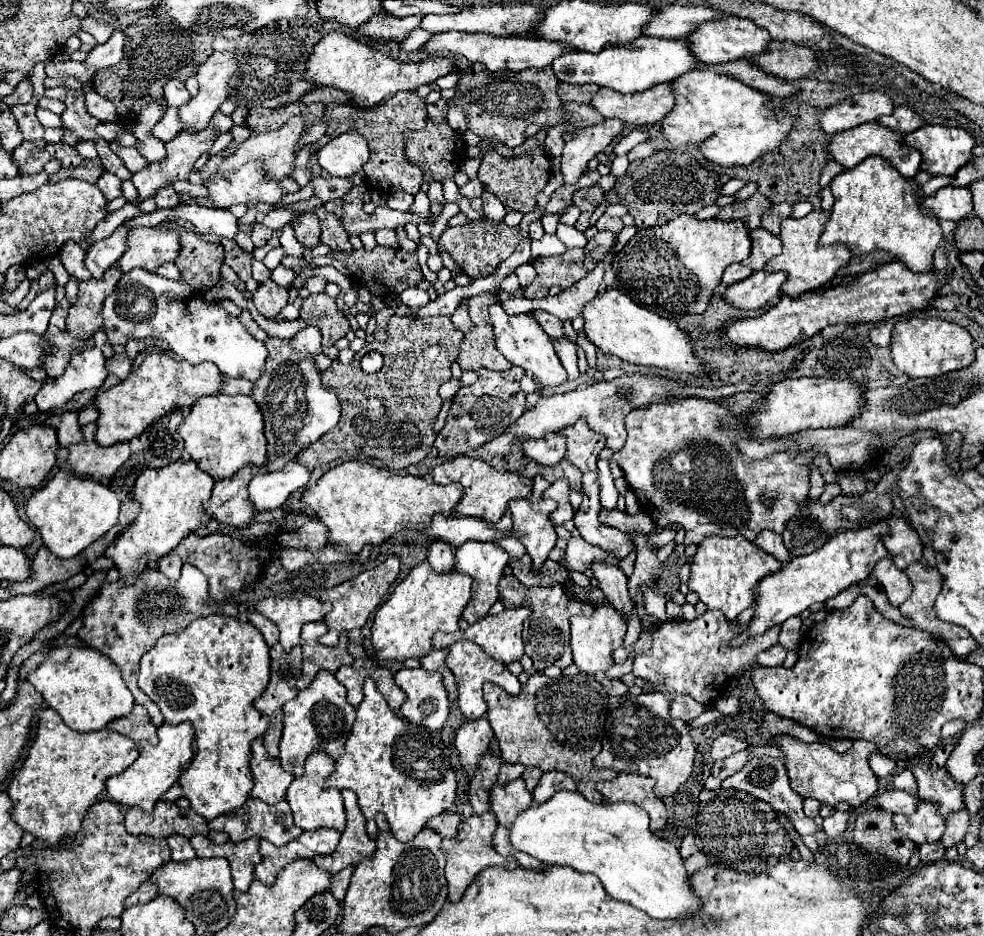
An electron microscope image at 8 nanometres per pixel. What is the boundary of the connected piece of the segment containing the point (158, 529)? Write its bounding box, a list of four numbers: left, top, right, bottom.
[106,461,214,583]

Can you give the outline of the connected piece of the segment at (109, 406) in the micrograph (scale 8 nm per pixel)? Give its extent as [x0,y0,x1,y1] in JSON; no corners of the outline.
[96,349,222,447]

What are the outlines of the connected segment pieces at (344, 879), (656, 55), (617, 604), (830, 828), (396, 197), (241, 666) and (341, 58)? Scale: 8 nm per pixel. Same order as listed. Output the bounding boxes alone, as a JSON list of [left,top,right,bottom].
[[330,867,354,901],[552,35,698,93],[592,563,634,619],[822,811,850,839],[386,193,414,211],[140,615,270,821],[302,31,454,107]]

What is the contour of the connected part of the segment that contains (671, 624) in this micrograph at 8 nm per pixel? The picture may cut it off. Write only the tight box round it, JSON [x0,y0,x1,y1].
[632,609,780,705]

